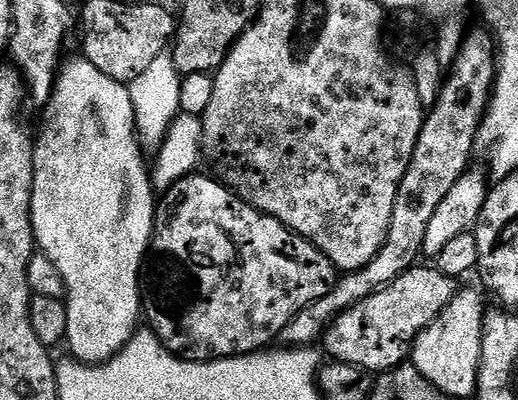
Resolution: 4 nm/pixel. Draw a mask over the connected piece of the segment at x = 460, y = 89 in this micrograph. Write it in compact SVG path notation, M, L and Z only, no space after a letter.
M487 32L484 33L472 33L469 37L467 34L463 38L451 62L452 70L449 68L443 78L440 97L436 105L427 110L424 126L414 147L412 162L398 187L386 243L382 243L378 255L374 255L374 259L366 267L353 273L344 273L329 293L298 311L298 315L294 315L290 323L286 323L279 335L279 340L285 346L315 346L339 313L345 313L362 299L384 289L391 281L398 279L398 275L417 264L416 256L419 258L423 252L426 227L430 227L430 219L434 216L434 211L438 211L438 203L442 203L442 199L450 195L450 187L458 183L460 176L469 172L472 148L477 148L480 125L488 112L488 102L492 100L498 53L494 48L493 38Z

